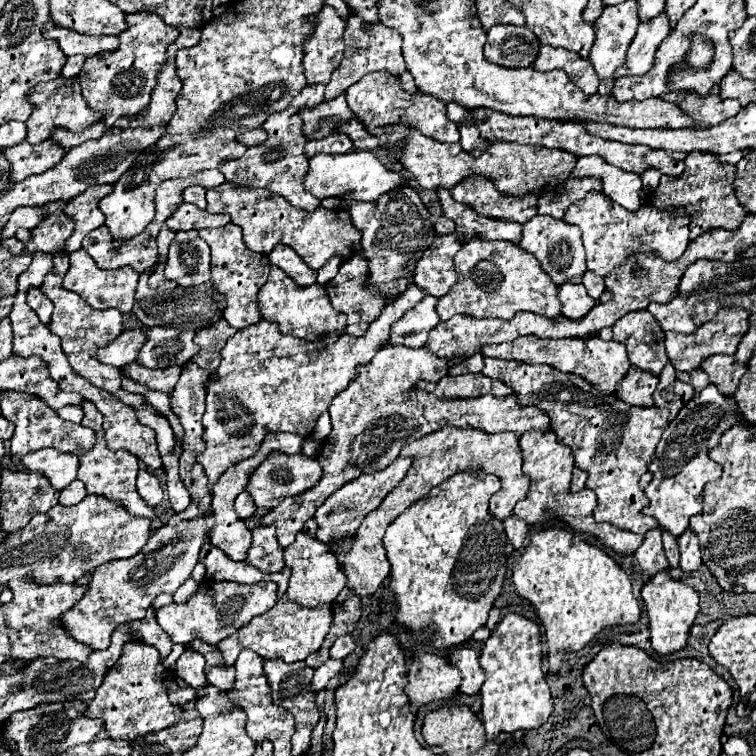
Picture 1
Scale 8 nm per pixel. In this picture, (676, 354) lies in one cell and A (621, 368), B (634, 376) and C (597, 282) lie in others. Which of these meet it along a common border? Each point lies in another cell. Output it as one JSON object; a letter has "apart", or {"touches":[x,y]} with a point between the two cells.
{"A":"apart","B":"apart","C":"apart"}

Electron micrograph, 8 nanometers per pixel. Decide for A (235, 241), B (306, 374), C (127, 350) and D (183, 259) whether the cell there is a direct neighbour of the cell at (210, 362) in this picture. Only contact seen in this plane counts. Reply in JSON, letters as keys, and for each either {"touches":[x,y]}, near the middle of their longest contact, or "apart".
{"A":{"touches":[230,324]},"B":{"touches":[222,349]},"C":"apart","D":"apart"}

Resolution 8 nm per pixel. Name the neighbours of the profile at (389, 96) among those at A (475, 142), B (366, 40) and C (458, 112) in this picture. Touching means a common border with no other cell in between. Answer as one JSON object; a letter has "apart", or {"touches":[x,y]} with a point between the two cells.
{"A":{"touches":[458,133]},"B":{"touches":[383,72]},"C":{"touches":[449,117]}}

